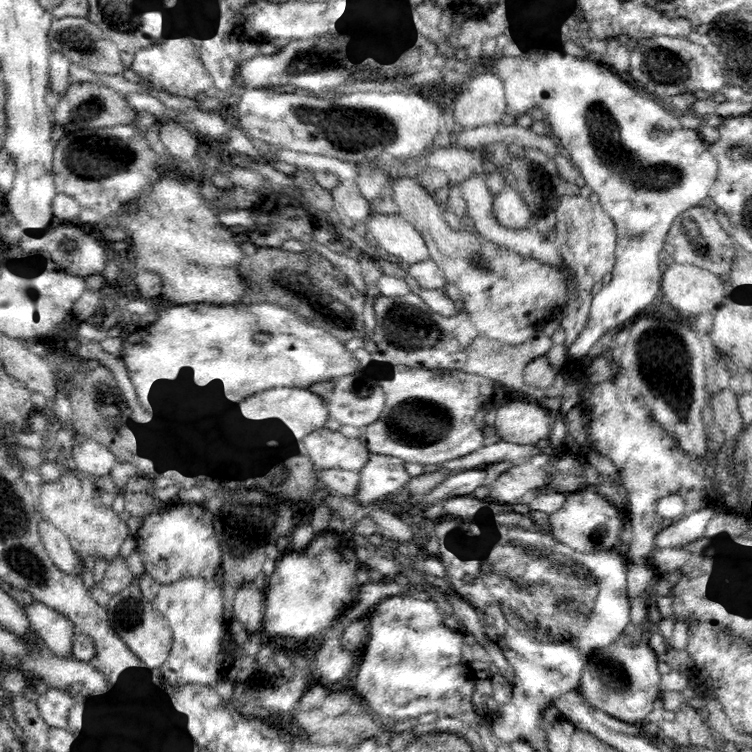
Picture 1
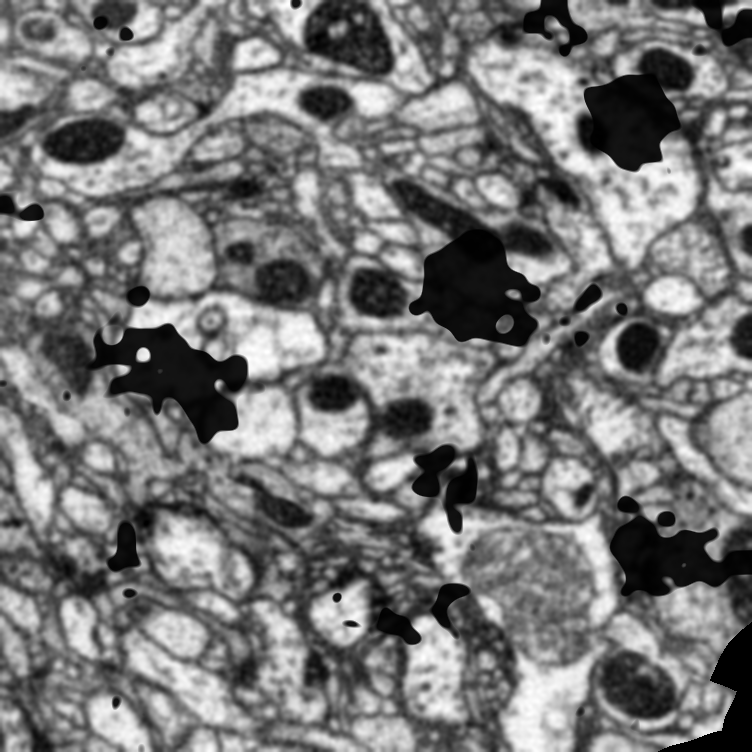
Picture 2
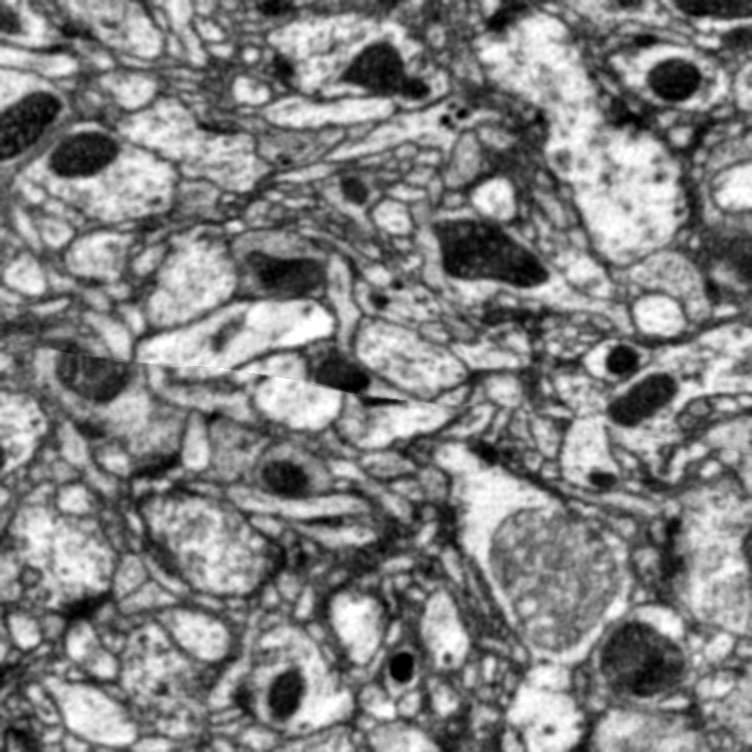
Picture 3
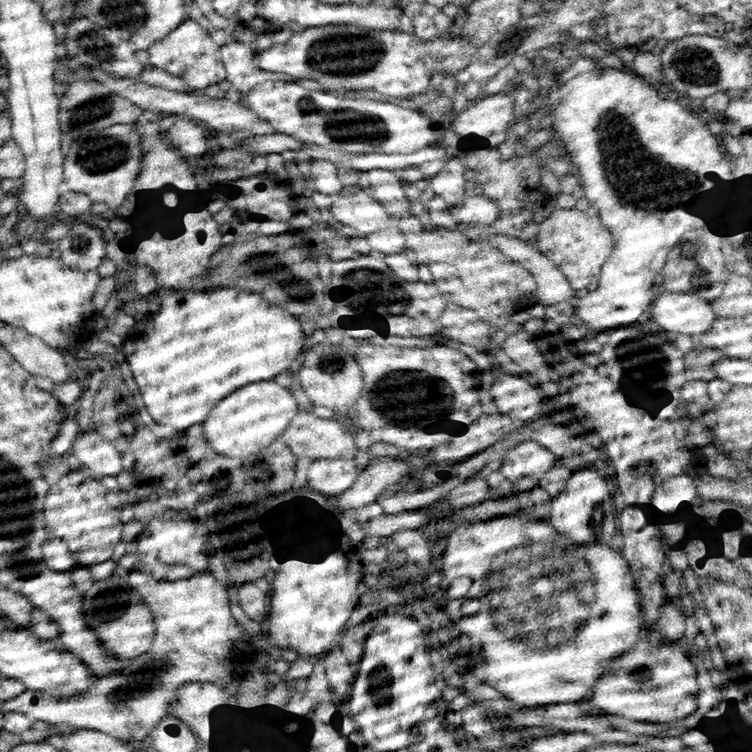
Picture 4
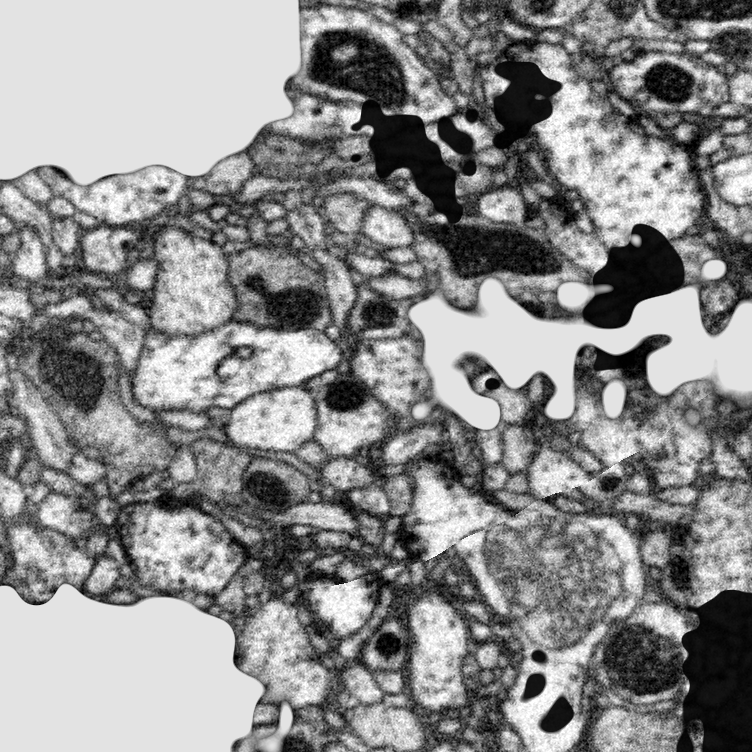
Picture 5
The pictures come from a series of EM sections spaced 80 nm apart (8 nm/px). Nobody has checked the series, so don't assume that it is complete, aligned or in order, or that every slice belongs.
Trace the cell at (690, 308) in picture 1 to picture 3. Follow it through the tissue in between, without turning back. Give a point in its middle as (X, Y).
(658, 316)

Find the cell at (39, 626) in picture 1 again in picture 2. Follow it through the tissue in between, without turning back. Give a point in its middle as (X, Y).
(77, 615)

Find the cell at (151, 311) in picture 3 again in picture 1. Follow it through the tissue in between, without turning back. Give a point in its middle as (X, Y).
(177, 235)

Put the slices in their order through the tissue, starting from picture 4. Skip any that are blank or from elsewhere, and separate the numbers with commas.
4, 1, 2, 5, 3

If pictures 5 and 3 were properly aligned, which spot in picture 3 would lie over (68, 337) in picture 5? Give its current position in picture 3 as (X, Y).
(57, 338)

